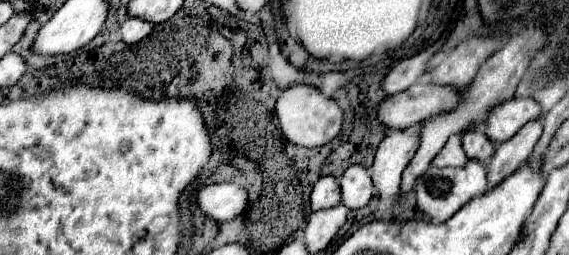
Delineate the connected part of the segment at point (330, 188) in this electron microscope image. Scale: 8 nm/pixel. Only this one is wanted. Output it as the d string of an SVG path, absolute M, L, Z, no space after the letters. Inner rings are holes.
M323 176L317 180L311 192L311 210L325 210L333 208L341 202L341 190L333 176Z

